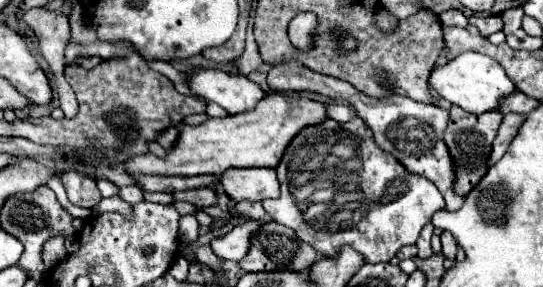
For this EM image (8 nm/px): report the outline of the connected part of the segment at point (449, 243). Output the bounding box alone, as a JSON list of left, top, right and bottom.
[440,234,456,260]

